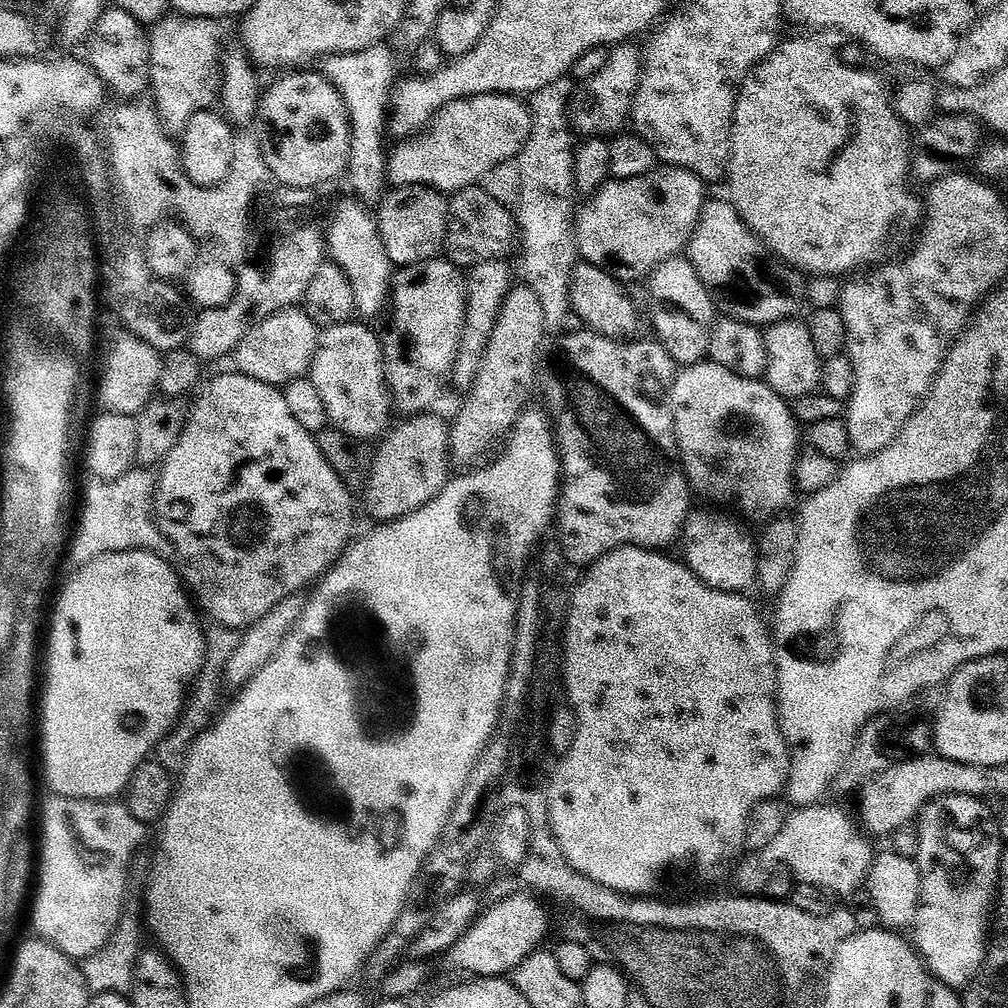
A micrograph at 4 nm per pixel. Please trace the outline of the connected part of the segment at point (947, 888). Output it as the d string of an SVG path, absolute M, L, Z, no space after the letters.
M941 796L918 820L920 909L914 925L914 947L927 971L935 979L937 976L941 985L957 990L967 989L985 967L990 917L998 900L1002 841L997 821L984 804L975 796Z

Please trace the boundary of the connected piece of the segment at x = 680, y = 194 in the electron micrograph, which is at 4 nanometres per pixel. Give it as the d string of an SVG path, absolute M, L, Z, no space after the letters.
M657 166L652 171L645 172L643 176L616 178L605 183L604 187L589 199L592 201L581 210L580 217L575 217L575 247L580 247L580 252L584 255L581 257L590 264L601 266L625 264L628 268L645 268L645 270L662 263L663 260L681 255L687 249L688 239L692 237L700 211L704 209L706 203L704 184L700 180L703 179L691 168Z

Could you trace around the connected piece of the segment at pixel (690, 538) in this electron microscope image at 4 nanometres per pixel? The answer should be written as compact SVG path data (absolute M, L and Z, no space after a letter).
M723 511L696 512L689 515L684 524L682 545L684 544L683 563L704 584L717 588L720 592L747 593L748 587L756 584L756 553L758 544L731 520L723 516Z

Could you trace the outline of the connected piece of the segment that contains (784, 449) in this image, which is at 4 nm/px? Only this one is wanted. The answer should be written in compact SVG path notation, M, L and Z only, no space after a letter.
M711 362L690 364L681 372L684 373L681 376L679 373L670 385L670 411L672 413L672 426L678 449L678 460L684 469L684 475L688 477L691 491L697 497L705 496L706 499L713 500L716 503L713 505L716 506L724 506L720 505L724 503L737 504L740 507L741 514L748 520L771 522L781 514L787 513L784 511L791 506L792 499L798 496L798 489L796 487L796 457L798 455L796 431L798 431L798 425L795 416L792 414L789 401L768 387L767 383L761 382L760 380L747 380Z

